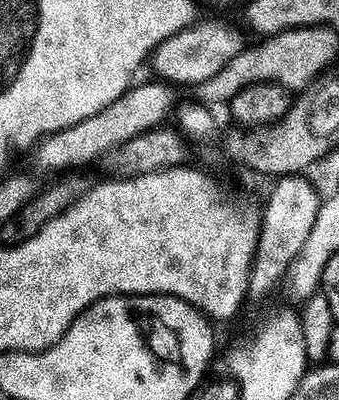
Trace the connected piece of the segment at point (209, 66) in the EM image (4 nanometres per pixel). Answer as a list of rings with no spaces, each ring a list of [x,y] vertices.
[[[197,20],[187,29],[180,29],[170,35],[151,54],[150,65],[156,68],[157,78],[171,83],[173,86],[192,85],[199,87],[210,75],[218,75],[234,55],[238,55],[245,48],[246,40],[232,25],[224,21]]]

